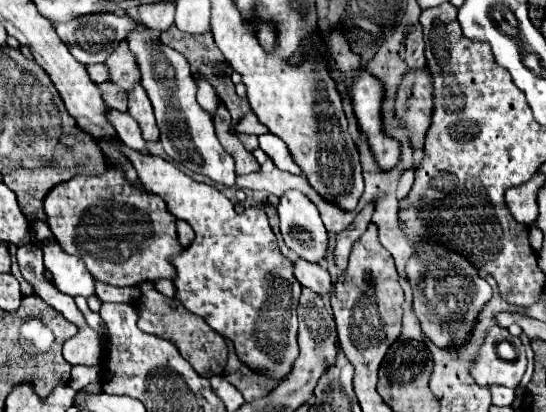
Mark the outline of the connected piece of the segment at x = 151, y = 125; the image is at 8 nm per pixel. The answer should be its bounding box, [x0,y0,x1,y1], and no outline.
[128,85,158,141]

